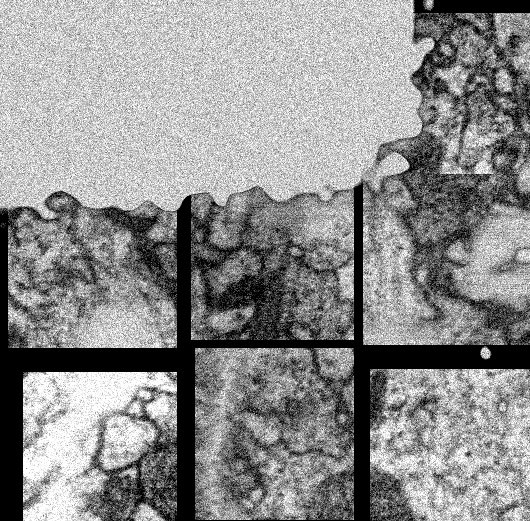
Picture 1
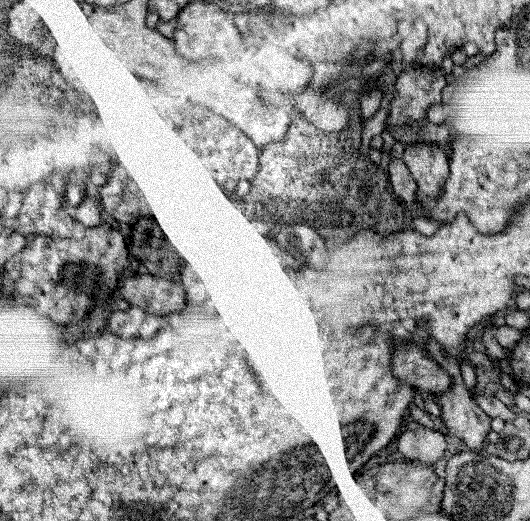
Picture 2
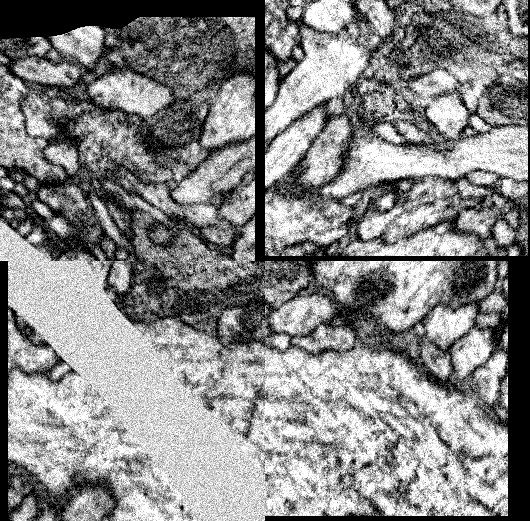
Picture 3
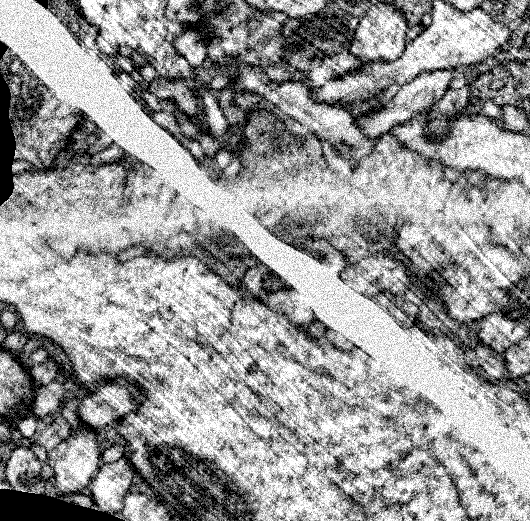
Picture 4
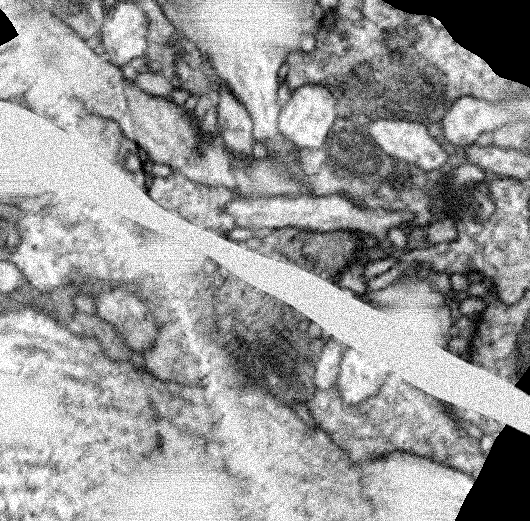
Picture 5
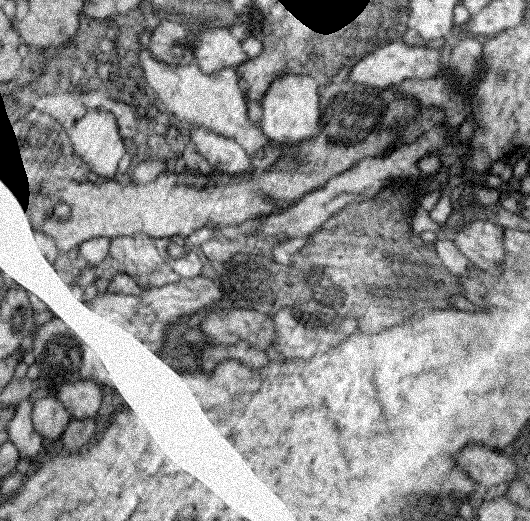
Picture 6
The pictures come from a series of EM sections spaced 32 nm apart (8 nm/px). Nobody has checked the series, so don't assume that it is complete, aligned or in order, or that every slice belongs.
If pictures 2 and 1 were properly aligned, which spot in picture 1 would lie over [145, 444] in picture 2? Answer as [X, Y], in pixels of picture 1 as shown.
[439, 396]

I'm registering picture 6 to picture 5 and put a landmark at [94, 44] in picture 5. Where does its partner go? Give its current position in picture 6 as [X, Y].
[85, 177]

